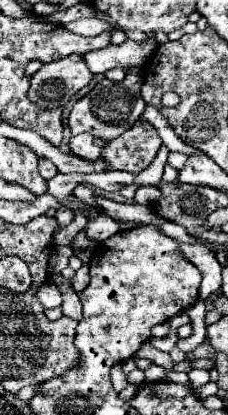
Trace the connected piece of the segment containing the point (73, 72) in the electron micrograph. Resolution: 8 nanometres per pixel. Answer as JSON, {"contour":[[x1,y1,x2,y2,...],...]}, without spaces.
{"contour":[[79,55,43,63,43,67,31,77,27,97,41,109,65,107,65,103,79,89,83,89,91,77,93,73,87,69]]}

